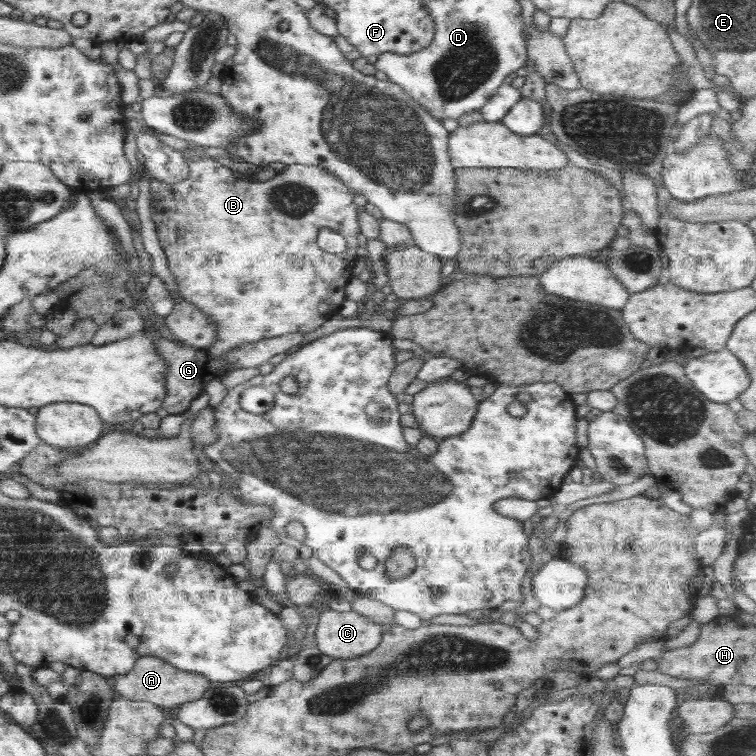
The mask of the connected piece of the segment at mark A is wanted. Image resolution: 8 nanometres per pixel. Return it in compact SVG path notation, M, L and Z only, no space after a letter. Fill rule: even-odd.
M156 657L139 658L134 663L132 670L123 675L115 675L111 679L111 683L120 697L126 697L133 701L148 701L169 713L178 710L181 705L187 704L186 702L194 702L202 698L204 692L211 685L211 681L202 674L184 672L184 670L164 662L162 658Z

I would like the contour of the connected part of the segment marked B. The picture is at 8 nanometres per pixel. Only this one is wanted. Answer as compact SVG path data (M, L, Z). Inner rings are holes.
M193 158L187 160L189 164L189 176L174 184L164 184L156 180L150 180L150 211L151 218L155 223L160 245L166 255L168 268L174 274L179 294L186 301L202 309L206 315L210 315L216 323L216 342L210 346L209 354L211 358L222 358L228 350L238 348L242 344L254 344L260 340L278 337L283 334L293 332L312 332L320 328L326 320L337 314L342 303L333 304L329 300L336 290L345 290L346 285L352 276L355 275L361 261L356 255L359 249L357 236L361 233L358 223L358 208L354 203L355 192L350 190L346 184L342 183L334 174L320 166L310 166L302 164L288 165L287 168L274 178L259 181L250 176L234 174L230 168L226 168L213 158ZM322 228L334 230L344 236L347 249L339 255L328 254L318 247L317 235Z

